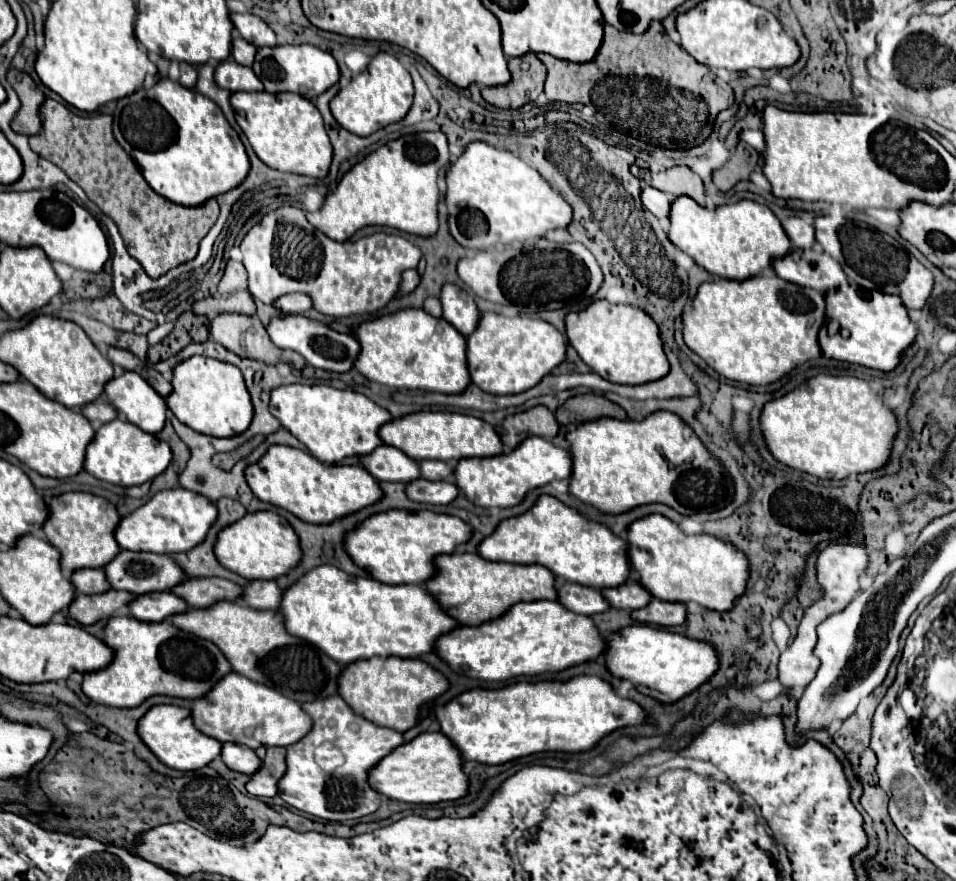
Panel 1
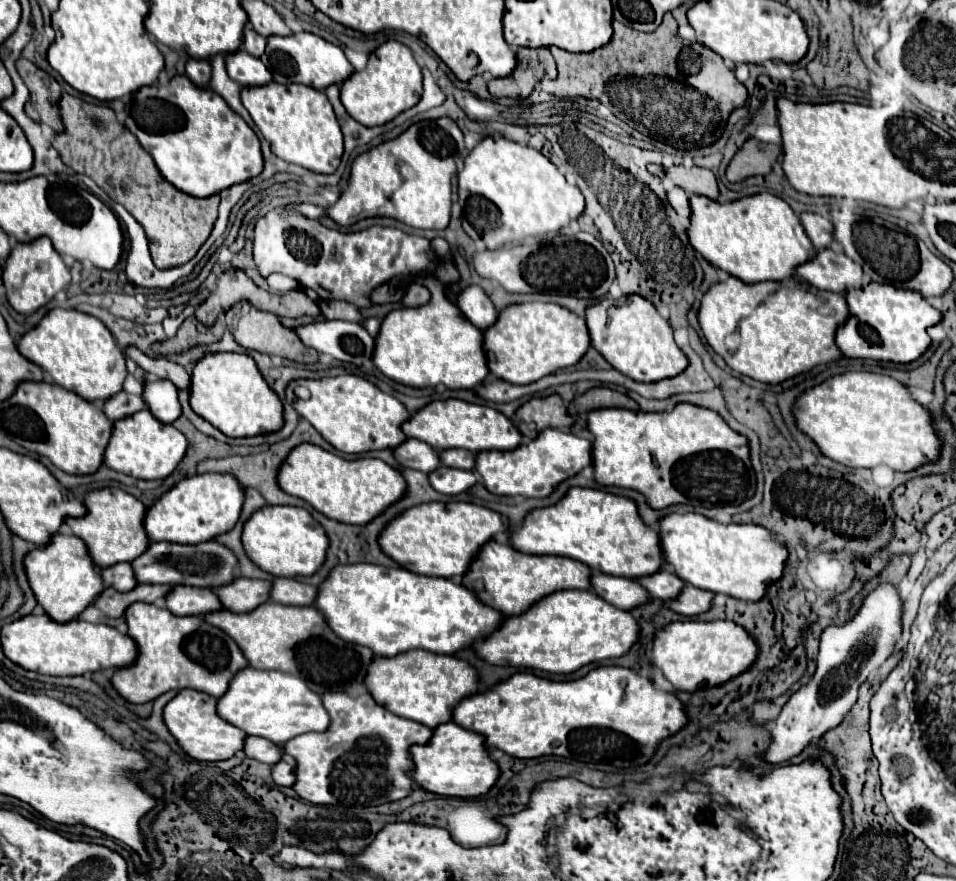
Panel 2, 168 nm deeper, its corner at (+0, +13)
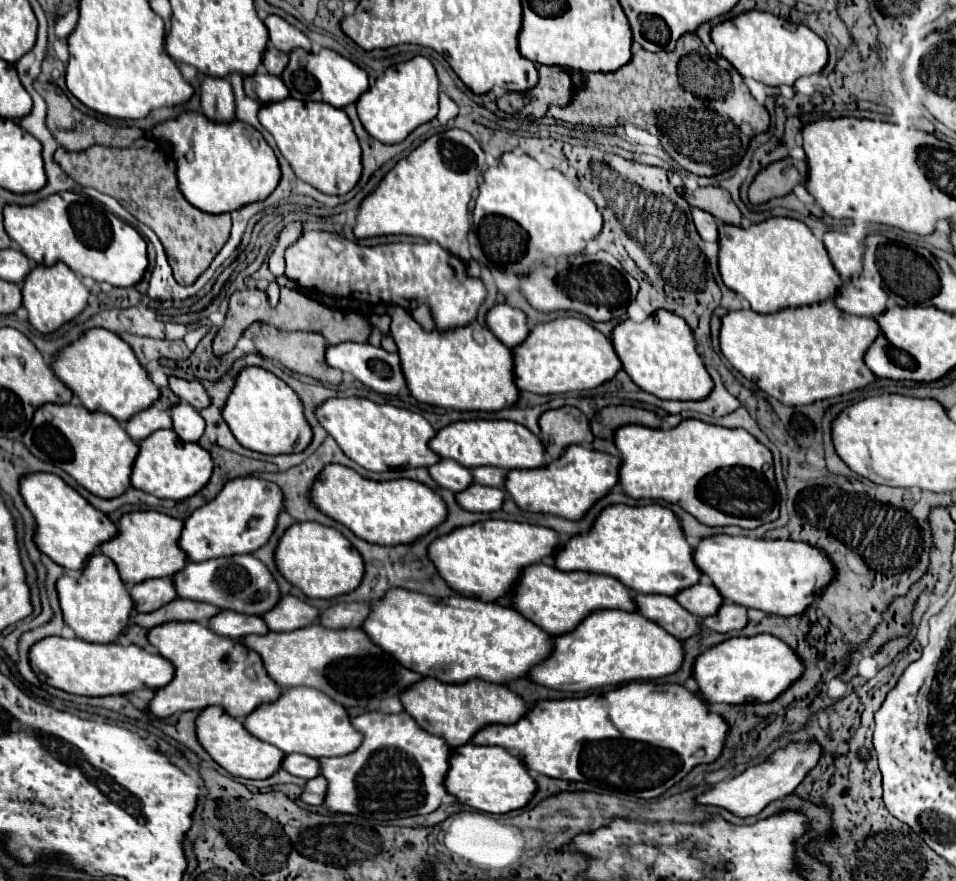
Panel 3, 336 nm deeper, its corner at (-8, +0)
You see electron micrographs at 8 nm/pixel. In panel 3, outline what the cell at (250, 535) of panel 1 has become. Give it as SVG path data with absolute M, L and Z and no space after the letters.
M295 523L281 537L275 553L279 571L309 599L333 599L347 595L363 579L363 557L337 529L319 523Z

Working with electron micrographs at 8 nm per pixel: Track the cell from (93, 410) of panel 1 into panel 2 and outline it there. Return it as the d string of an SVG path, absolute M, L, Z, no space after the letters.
M119 392L115 394L113 398L109 398L105 404L103 404L103 412L105 416L113 422L113 420L119 420L127 414L133 414L133 412L139 412L145 408L145 402L141 396L133 396L133 394L127 394L127 392Z

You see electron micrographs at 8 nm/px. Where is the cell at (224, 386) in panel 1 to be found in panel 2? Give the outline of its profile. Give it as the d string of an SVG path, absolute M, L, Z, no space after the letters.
M209 352L193 364L189 404L195 414L211 422L227 436L257 436L279 430L283 426L281 400L269 390L255 360L237 352Z

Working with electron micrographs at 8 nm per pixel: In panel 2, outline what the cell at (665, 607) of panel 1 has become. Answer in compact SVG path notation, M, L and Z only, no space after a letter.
M685 586L681 596L673 598L671 602L665 602L665 606L677 614L683 614L683 616L695 616L695 614L701 614L705 610L711 608L711 598L713 594L705 592L705 590L699 590L699 588L693 588L693 586Z

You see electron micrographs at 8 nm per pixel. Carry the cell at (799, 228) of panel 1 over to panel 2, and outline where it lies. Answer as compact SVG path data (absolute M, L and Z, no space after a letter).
M803 212L801 214L801 224L809 236L809 240L813 242L815 250L827 248L833 242L833 226L827 218L823 218L821 214L813 214L813 212Z

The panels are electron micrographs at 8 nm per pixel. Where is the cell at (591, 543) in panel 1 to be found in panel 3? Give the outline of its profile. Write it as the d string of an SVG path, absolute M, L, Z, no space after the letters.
M611 505L603 509L589 533L569 539L565 547L557 551L555 567L561 571L605 573L619 579L635 593L665 593L671 597L701 579L681 519L663 505Z

